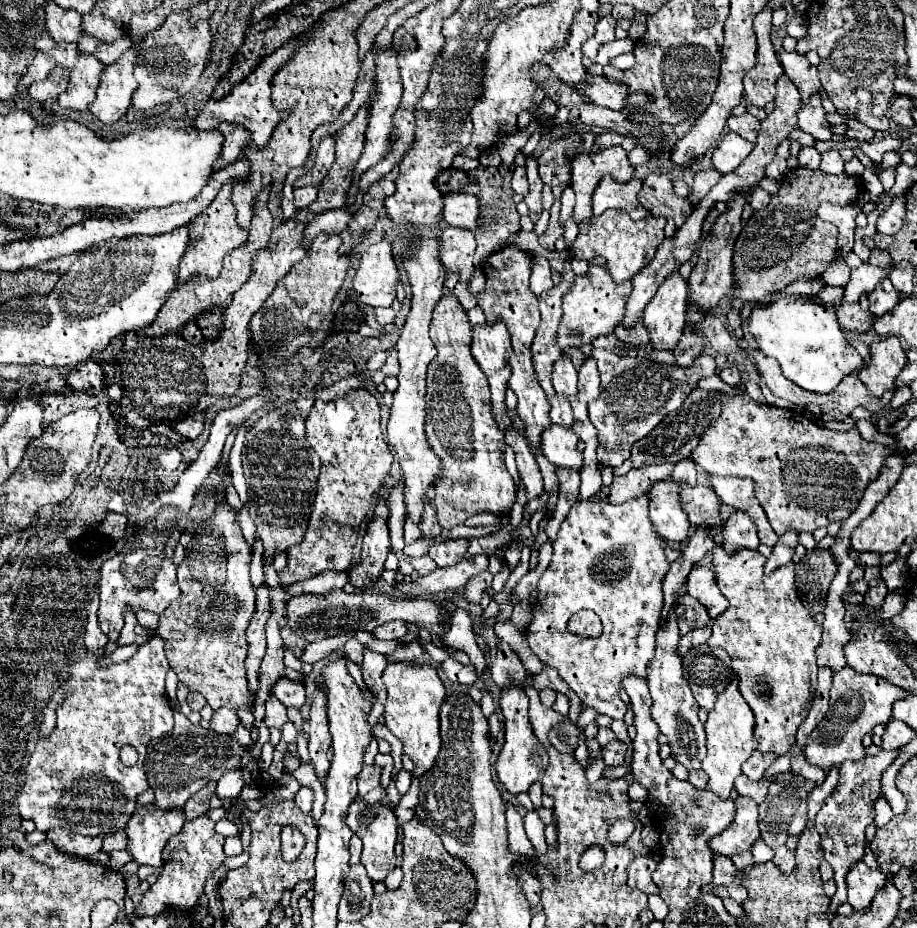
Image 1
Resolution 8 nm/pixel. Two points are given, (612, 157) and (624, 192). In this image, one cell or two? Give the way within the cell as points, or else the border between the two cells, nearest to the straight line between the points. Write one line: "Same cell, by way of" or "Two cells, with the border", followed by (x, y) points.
Two cells, with the border (595, 217), (592, 209), (592, 197), (604, 176), (611, 175), (623, 183), (634, 178)

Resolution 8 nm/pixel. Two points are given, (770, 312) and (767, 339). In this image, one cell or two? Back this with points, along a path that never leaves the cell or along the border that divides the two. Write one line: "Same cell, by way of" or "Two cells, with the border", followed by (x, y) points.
Same cell, by way of (765, 325)

